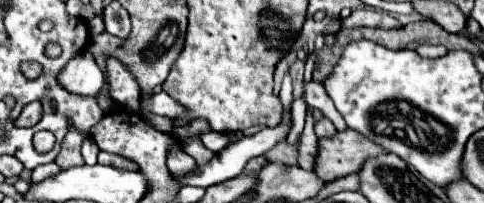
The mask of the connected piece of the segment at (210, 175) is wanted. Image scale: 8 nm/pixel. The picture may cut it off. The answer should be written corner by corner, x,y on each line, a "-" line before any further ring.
285,75
285,79
283,79
283,87
281,87
279,99
281,99
281,105
283,105
283,115
281,115
279,125
275,125
275,127
265,127
265,129
261,129
259,133
255,133
253,137
243,137
243,139
237,141
237,143
229,143
223,151
215,153
215,157
213,157
211,163
199,167
195,173
191,173
191,175
187,175
187,177
181,177
181,179
177,179
177,181
179,181
181,185
197,185
197,187
211,187
211,185
223,183
223,181
227,181
227,179
231,179
231,177
237,177
237,175
243,171
243,167
247,165
249,159
267,153
267,151
273,149
279,141
283,141
283,139
289,135
291,125
293,125
293,123
291,123
291,103
293,103
293,95
291,95
291,77
289,77
289,75

